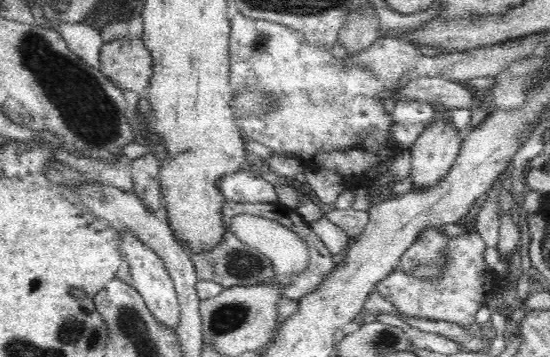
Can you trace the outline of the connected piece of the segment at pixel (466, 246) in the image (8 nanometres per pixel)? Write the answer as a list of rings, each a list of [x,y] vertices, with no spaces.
[[[465,219],[461,223],[466,234],[461,237],[452,237],[446,246],[446,262],[442,276],[436,280],[427,278],[416,278],[406,274],[397,267],[390,272],[386,278],[380,280],[376,285],[376,291],[390,301],[400,315],[408,317],[428,317],[428,319],[448,321],[458,325],[466,326],[475,322],[475,316],[481,306],[503,287],[504,277],[487,266],[484,260],[484,251],[487,247],[482,242],[481,234],[474,227],[472,219]]]

